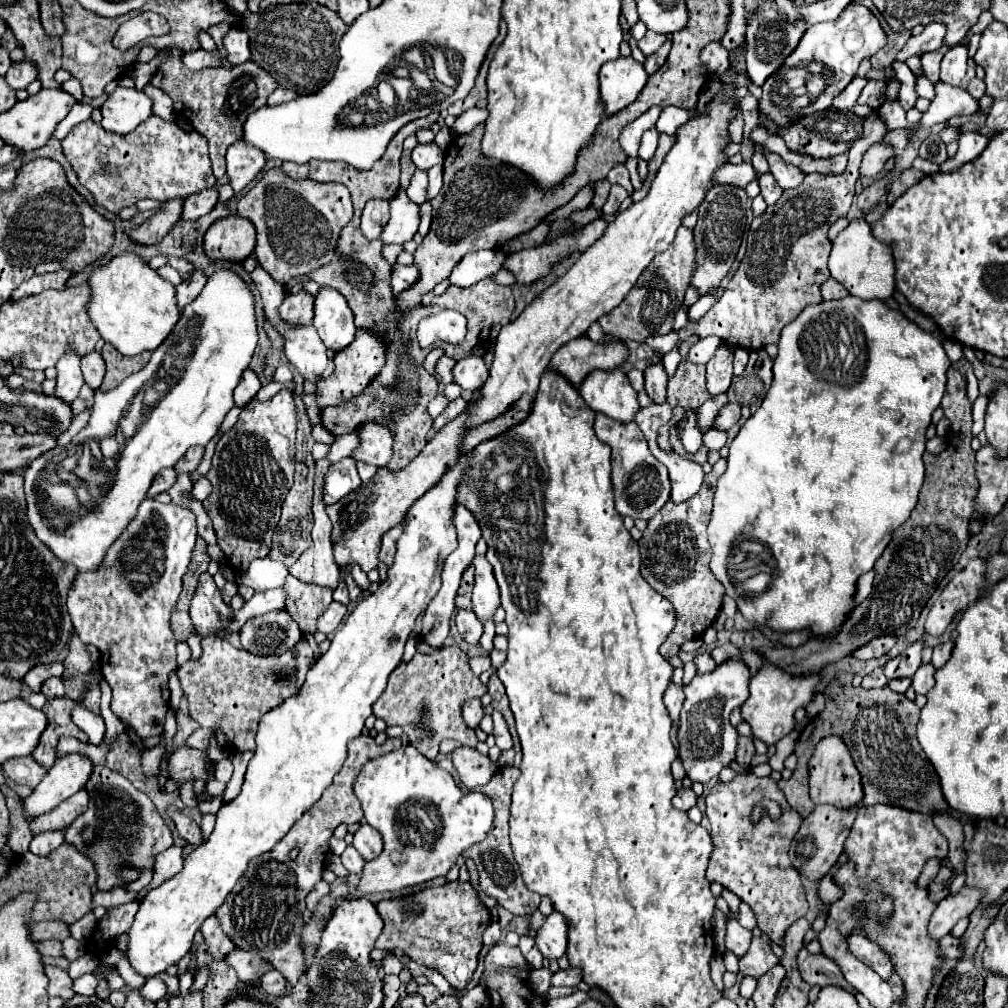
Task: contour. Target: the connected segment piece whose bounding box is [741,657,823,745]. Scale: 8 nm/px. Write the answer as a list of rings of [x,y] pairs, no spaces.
[[[763,657],[763,667],[757,671],[757,675],[751,679],[749,689],[751,695],[749,699],[743,703],[741,711],[745,721],[751,725],[753,735],[761,741],[765,741],[767,745],[777,743],[779,739],[783,739],[787,733],[791,733],[795,729],[795,717],[793,713],[799,707],[807,707],[813,697],[815,697],[815,687],[821,681],[821,673],[813,673],[813,675],[803,675],[803,677],[795,677],[783,669],[779,669],[777,665],[769,663]]]

